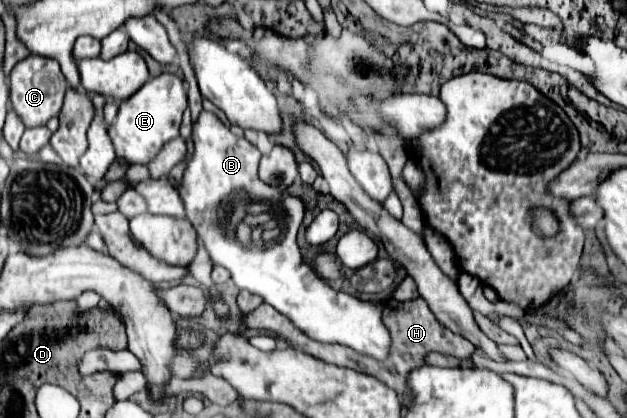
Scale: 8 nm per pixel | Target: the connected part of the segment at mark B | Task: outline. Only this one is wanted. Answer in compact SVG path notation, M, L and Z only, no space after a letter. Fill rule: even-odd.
M202 111L198 121L194 123L192 139L194 139L194 155L186 165L184 181L178 191L184 201L188 221L196 229L212 261L230 271L232 281L238 289L246 289L254 295L260 295L264 303L270 303L274 309L286 315L302 333L306 333L314 341L346 345L360 355L372 357L376 361L386 361L392 353L392 337L388 327L382 321L380 303L360 301L348 293L334 291L332 287L326 285L324 279L318 277L318 273L310 265L302 261L302 253L296 245L296 233L304 219L304 205L298 197L284 197L280 189L272 189L258 179L256 169L260 161L260 151L256 149L256 145L252 145L246 137L234 135L214 113L208 113L208 111ZM232 191L252 191L254 201L246 201L242 209L238 209L238 205L232 209Z

